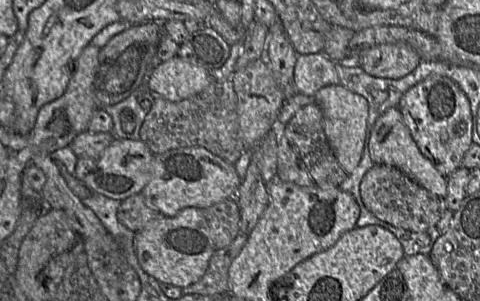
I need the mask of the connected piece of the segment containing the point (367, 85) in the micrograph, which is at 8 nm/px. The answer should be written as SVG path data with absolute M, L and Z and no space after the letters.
M421 61L420 64L408 75L401 79L376 78L367 74L360 66L344 67L340 63L335 62L337 76L340 84L349 91L363 96L368 102L367 126L374 126L378 117L387 109L398 107L402 96L413 86L425 80L430 75L440 75L444 77L453 77L448 73L441 71L449 71L446 67L440 65L450 65L448 63L437 63L437 61Z

